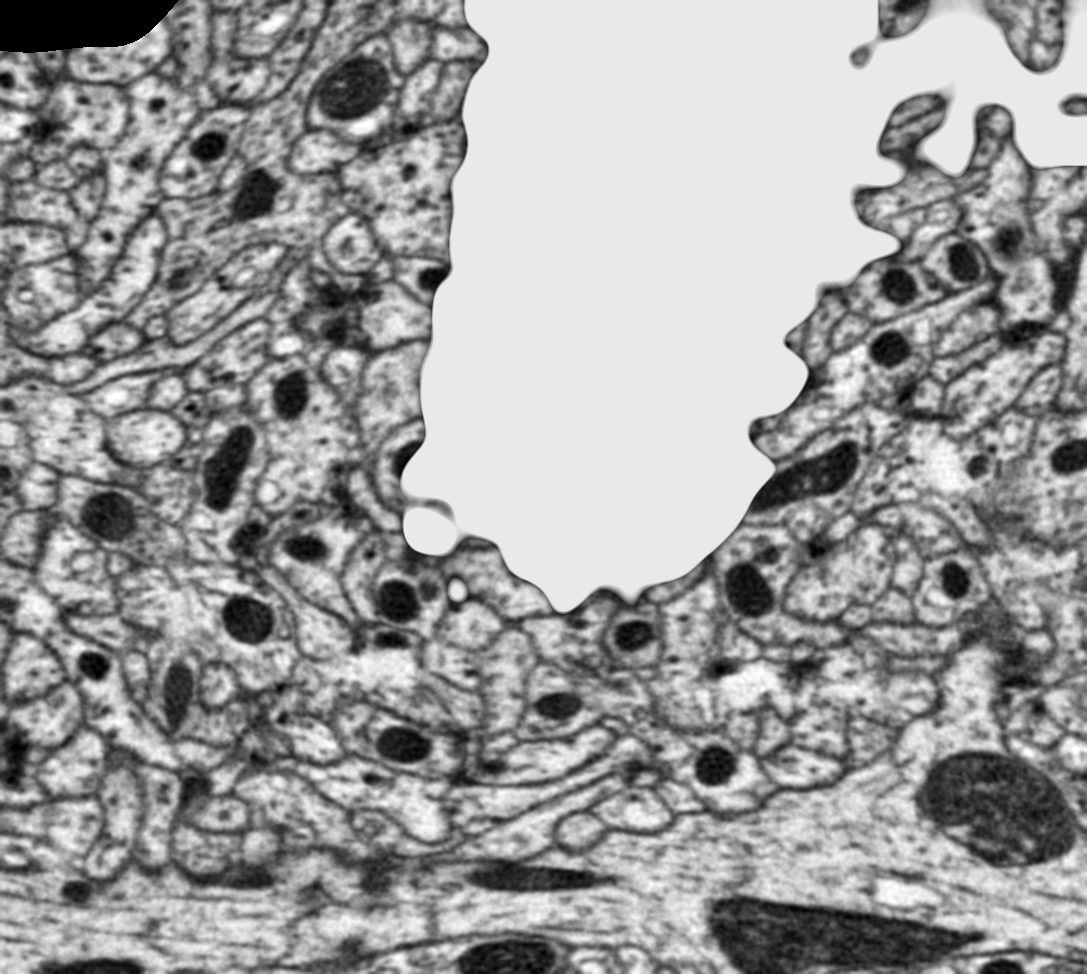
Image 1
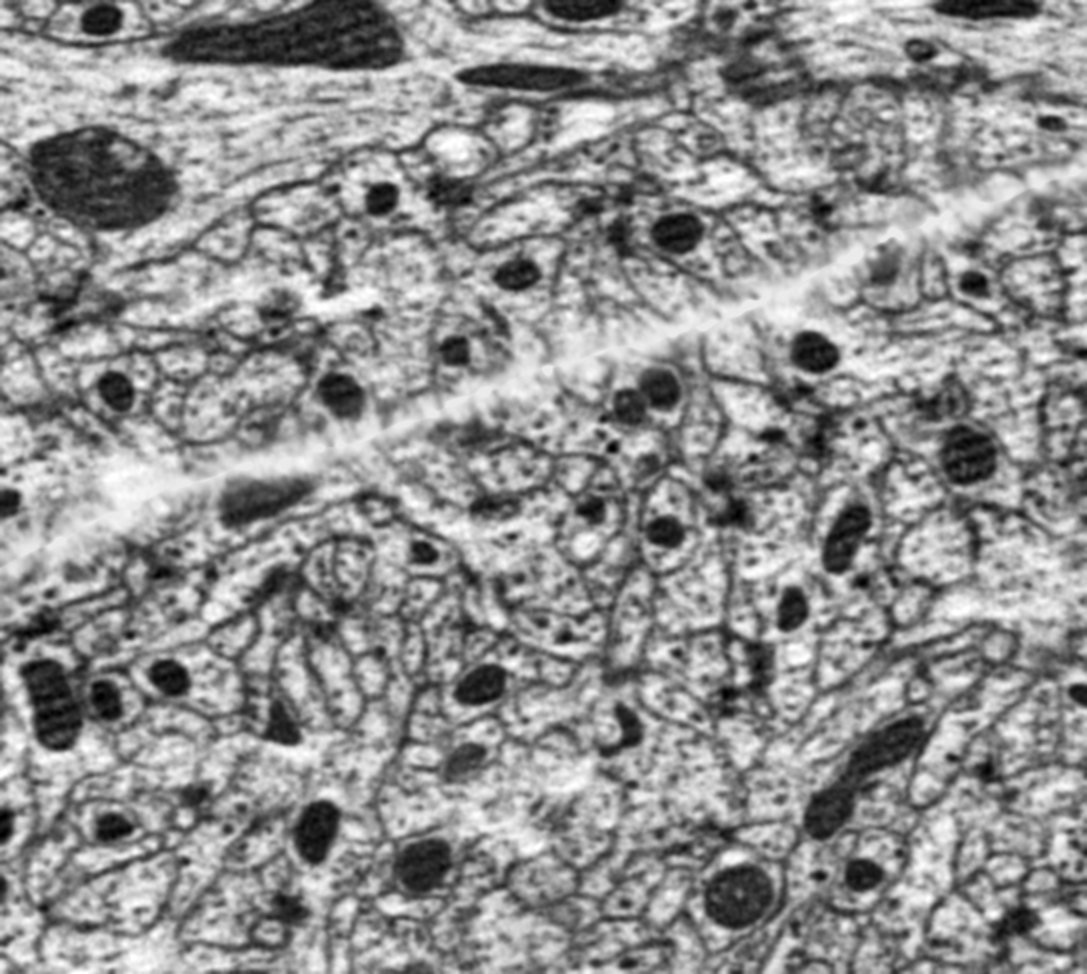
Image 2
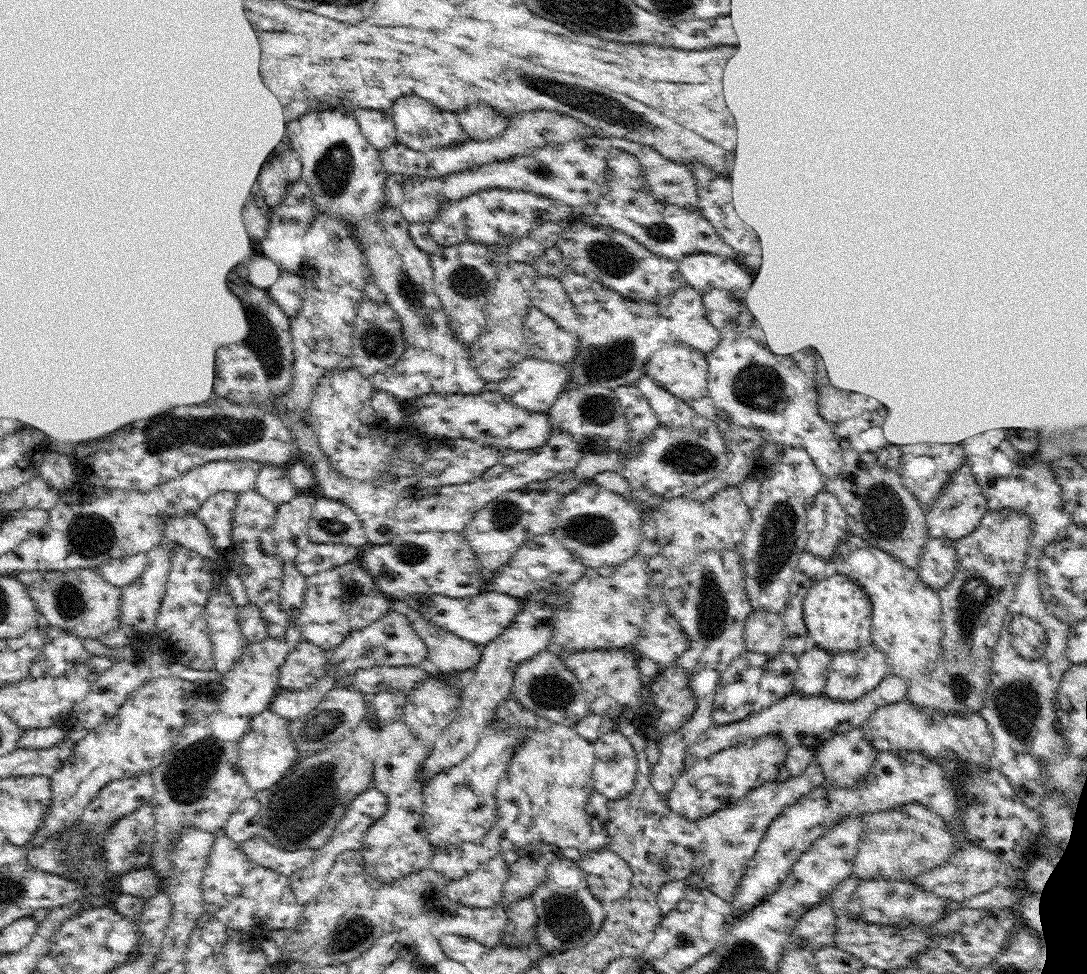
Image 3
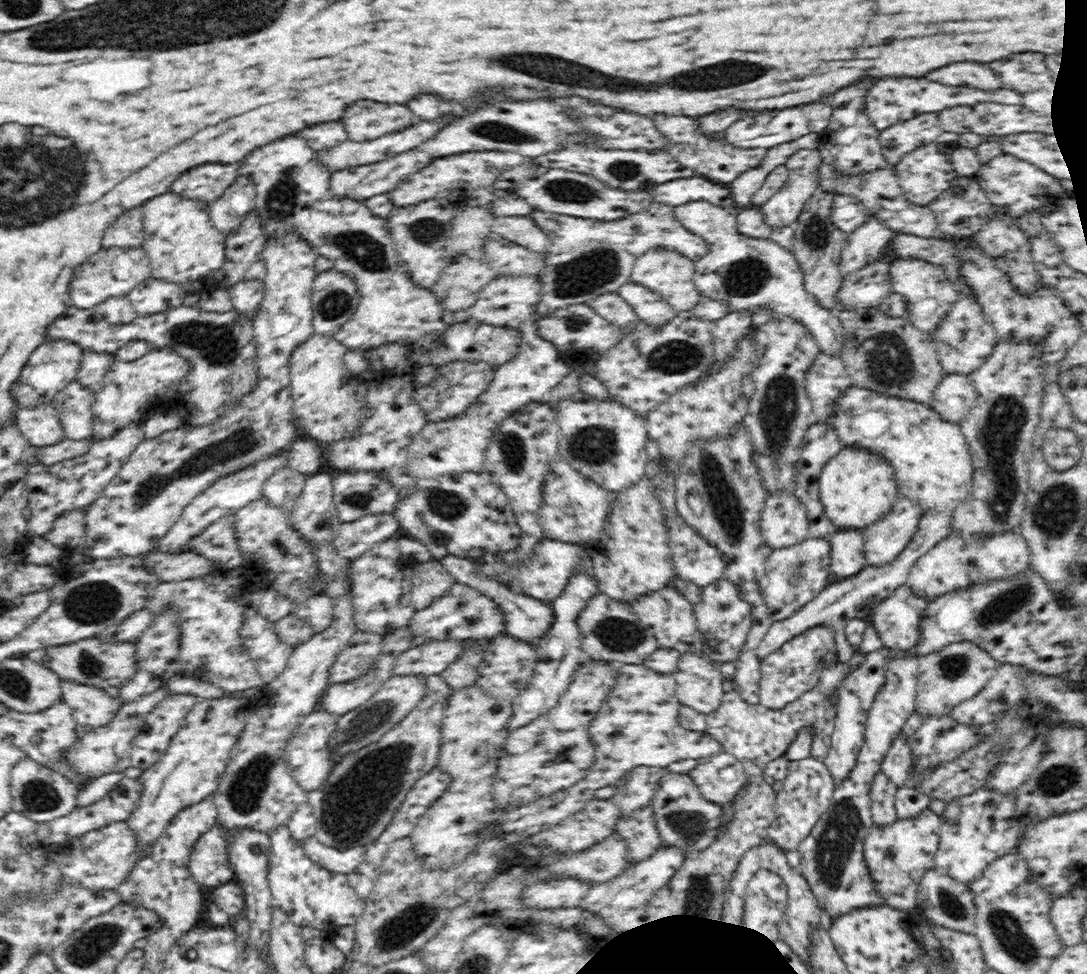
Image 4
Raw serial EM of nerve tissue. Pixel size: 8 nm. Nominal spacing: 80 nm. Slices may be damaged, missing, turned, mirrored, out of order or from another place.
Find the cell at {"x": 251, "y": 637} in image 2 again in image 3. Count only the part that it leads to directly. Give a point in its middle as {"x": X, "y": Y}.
{"x": 118, "y": 573}

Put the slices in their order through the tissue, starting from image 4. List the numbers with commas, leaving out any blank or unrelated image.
4, 3, 1, 2

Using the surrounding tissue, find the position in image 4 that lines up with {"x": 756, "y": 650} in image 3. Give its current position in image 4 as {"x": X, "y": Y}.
{"x": 785, "y": 548}

